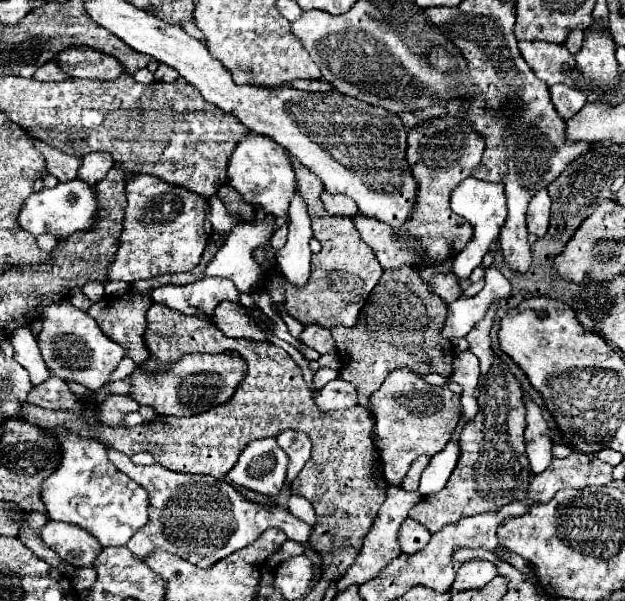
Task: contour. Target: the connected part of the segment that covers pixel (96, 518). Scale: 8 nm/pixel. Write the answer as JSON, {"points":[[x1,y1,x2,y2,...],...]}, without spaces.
{"points":[[39,426,39,430,53,436,61,450,59,466,47,480,43,480,41,488,41,500,49,518,87,530,99,540,101,546,125,546,147,522,147,492,109,462,105,446,97,440,83,438,63,426]]}

